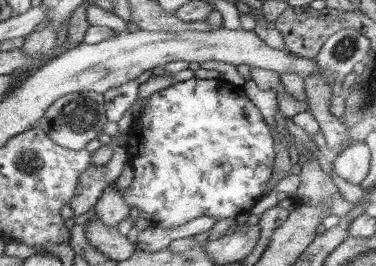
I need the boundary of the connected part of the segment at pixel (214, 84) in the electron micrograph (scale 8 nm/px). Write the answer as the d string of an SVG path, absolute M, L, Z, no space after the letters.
M189 79L175 83L152 94L141 114L127 133L129 164L134 171L132 183L121 192L123 199L139 212L147 213L155 226L172 229L189 224L201 216L213 217L215 222L237 218L261 199L267 181L273 173L273 137L259 109L245 97L243 87L235 87L220 79Z

